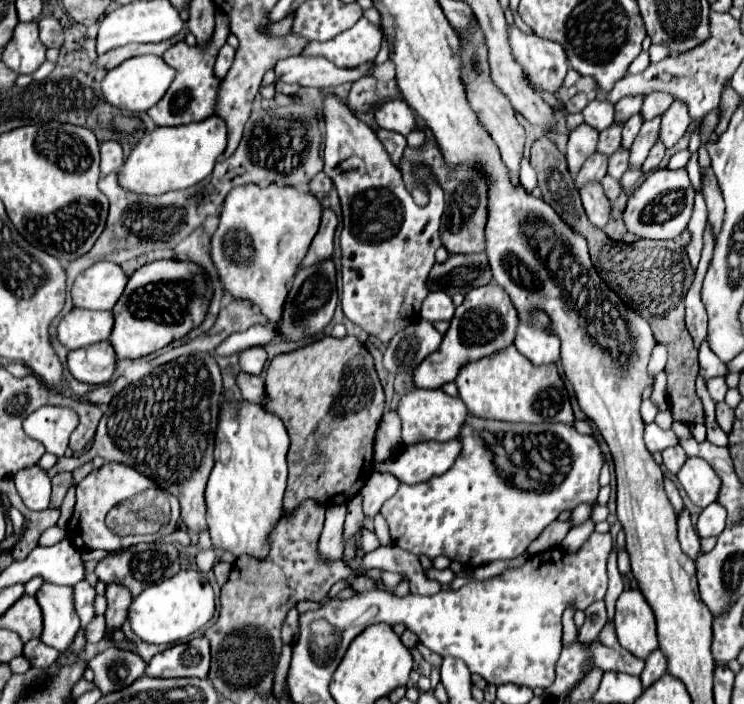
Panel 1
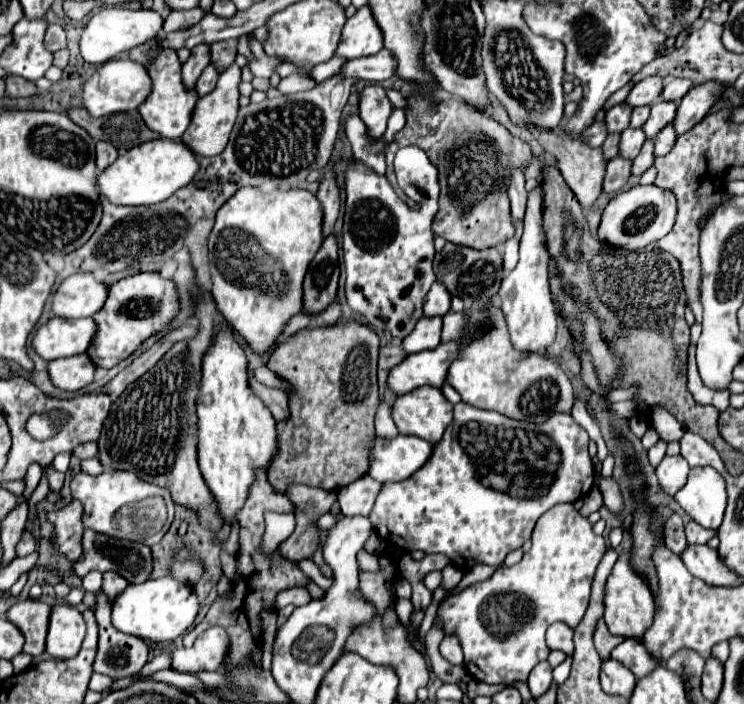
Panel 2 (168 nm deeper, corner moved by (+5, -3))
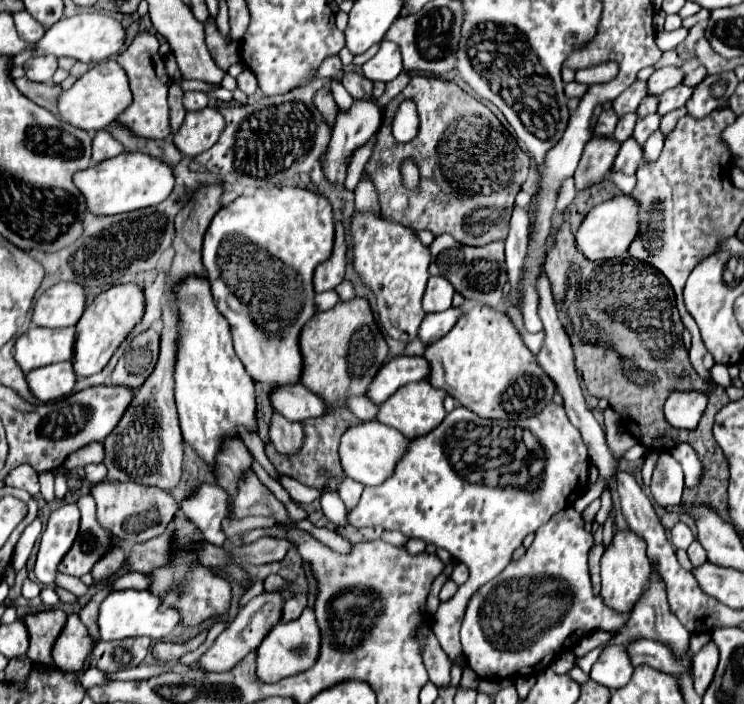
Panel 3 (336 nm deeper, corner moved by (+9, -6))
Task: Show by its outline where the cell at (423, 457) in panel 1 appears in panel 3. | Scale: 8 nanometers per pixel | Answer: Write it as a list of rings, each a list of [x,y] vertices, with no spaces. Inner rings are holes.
[[[378,420],[360,422],[356,426],[350,426],[342,434],[340,448],[338,448],[344,476],[348,476],[364,486],[378,486],[380,482],[384,482],[384,478],[388,478],[394,472],[394,466],[400,460],[400,456],[404,454],[406,446],[408,446],[408,440],[398,430],[388,428],[388,426],[380,424]]]

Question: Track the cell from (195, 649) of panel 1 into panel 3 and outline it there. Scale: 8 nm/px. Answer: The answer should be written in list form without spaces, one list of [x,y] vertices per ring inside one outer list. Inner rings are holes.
[[[264,590],[256,598],[252,598],[248,602],[248,606],[244,606],[240,610],[236,620],[216,638],[212,648],[200,658],[200,664],[208,672],[224,672],[224,670],[230,670],[232,666],[236,666],[236,662],[240,662],[246,654],[256,650],[260,646],[260,642],[266,638],[266,634],[280,622],[282,606],[284,606],[284,596],[282,596],[280,590],[276,590],[276,592],[266,592]]]

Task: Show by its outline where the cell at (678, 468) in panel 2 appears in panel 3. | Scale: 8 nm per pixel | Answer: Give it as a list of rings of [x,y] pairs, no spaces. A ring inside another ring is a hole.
[[[660,454],[650,484],[654,502],[660,506],[680,504],[682,490],[684,490],[684,474],[680,464],[670,454]]]

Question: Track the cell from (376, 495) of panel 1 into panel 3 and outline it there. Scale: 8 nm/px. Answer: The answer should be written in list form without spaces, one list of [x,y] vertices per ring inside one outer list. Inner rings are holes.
[[[344,478],[344,480],[342,480],[342,484],[340,484],[340,488],[338,488],[338,494],[340,494],[340,498],[344,500],[344,504],[346,504],[348,510],[352,510],[352,508],[358,504],[362,490],[364,490],[364,486],[362,486],[360,482],[350,480],[350,478]]]

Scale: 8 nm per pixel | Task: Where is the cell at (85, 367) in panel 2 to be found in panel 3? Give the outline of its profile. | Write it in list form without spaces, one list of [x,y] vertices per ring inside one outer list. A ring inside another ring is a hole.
[[[58,362],[58,364],[36,368],[28,372],[26,378],[28,378],[28,388],[32,390],[38,402],[50,402],[70,394],[76,382],[70,362]]]

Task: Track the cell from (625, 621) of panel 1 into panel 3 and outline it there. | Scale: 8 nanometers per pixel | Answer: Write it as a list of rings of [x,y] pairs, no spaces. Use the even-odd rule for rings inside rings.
[[[632,530],[614,532],[614,538],[606,546],[604,556],[600,560],[600,568],[602,568],[600,596],[604,598],[604,602],[618,612],[630,612],[632,606],[636,606],[636,602],[640,600],[644,586],[648,582],[648,574],[650,574],[650,560],[646,556],[644,538],[638,538],[638,534]]]

